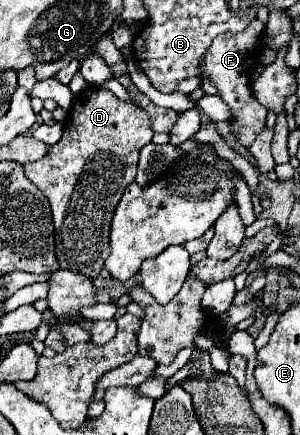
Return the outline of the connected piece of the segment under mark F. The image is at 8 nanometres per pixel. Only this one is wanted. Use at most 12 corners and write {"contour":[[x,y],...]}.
{"contour":[[262,21],[214,39],[200,75],[234,111],[236,141],[250,147],[266,107],[250,91]]}

